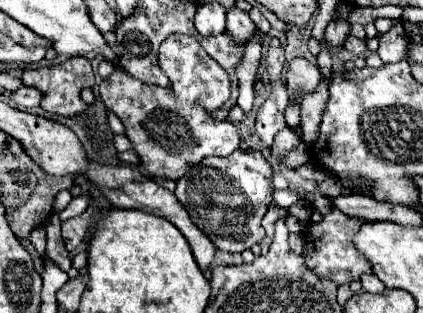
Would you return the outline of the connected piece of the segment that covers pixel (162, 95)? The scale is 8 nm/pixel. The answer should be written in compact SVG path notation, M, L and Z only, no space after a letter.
M168 36L160 48L174 48L174 60L180 60L180 78L172 88L144 84L134 80L126 70L116 68L100 82L100 98L124 122L126 136L138 152L142 166L156 178L178 180L206 156L232 154L240 138L232 122L212 118L212 112L220 110L230 98L228 72L192 36Z

